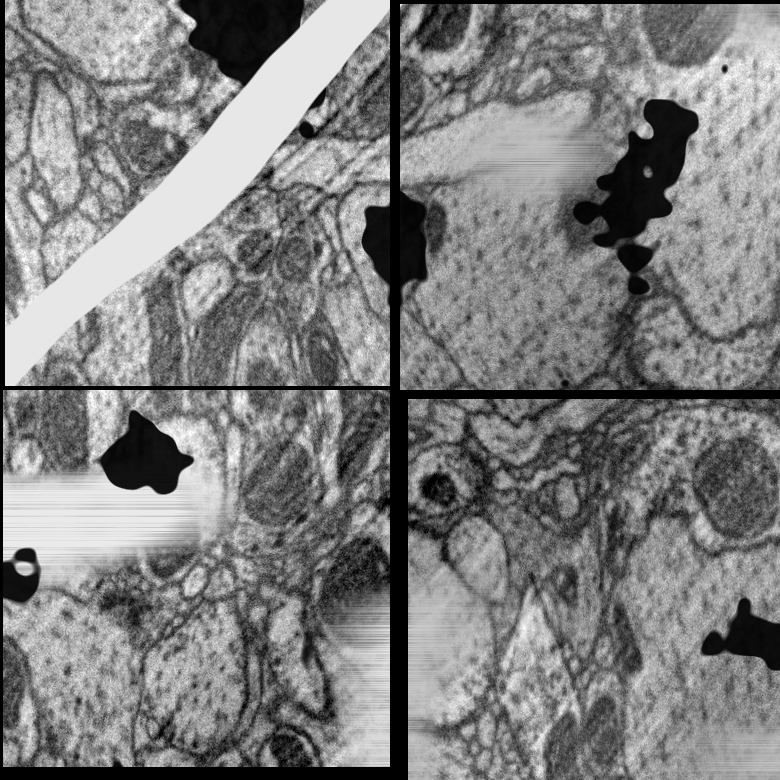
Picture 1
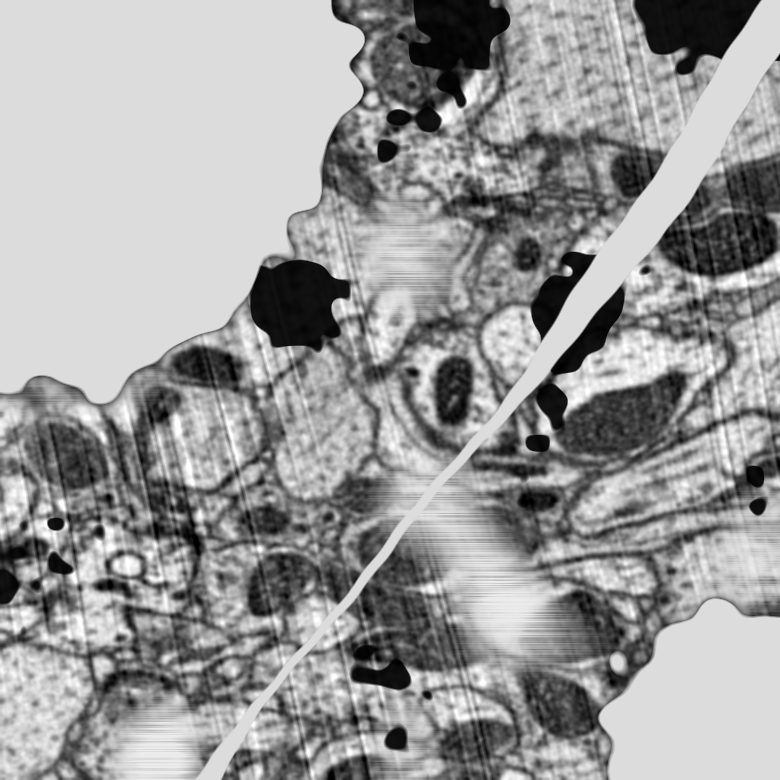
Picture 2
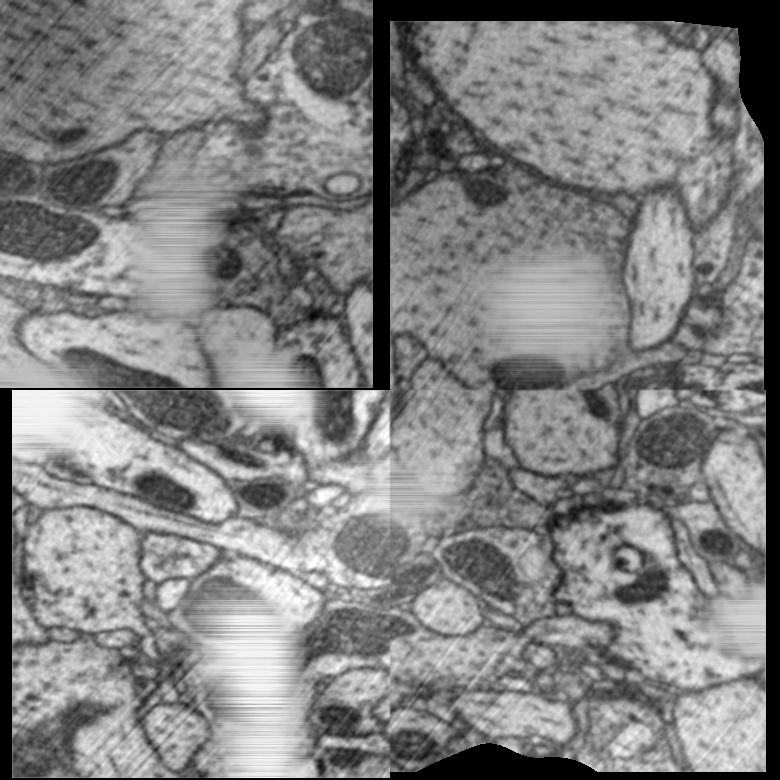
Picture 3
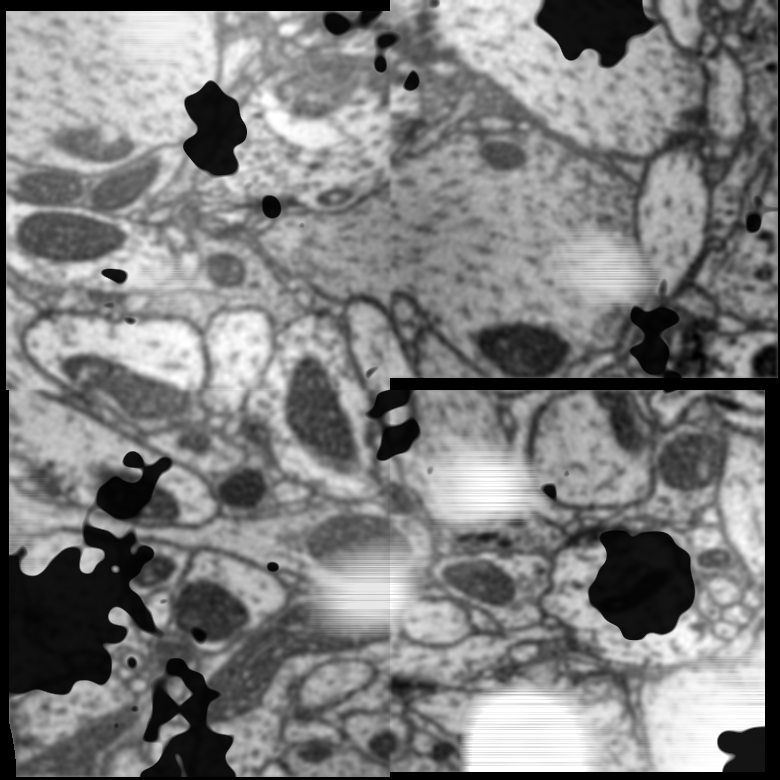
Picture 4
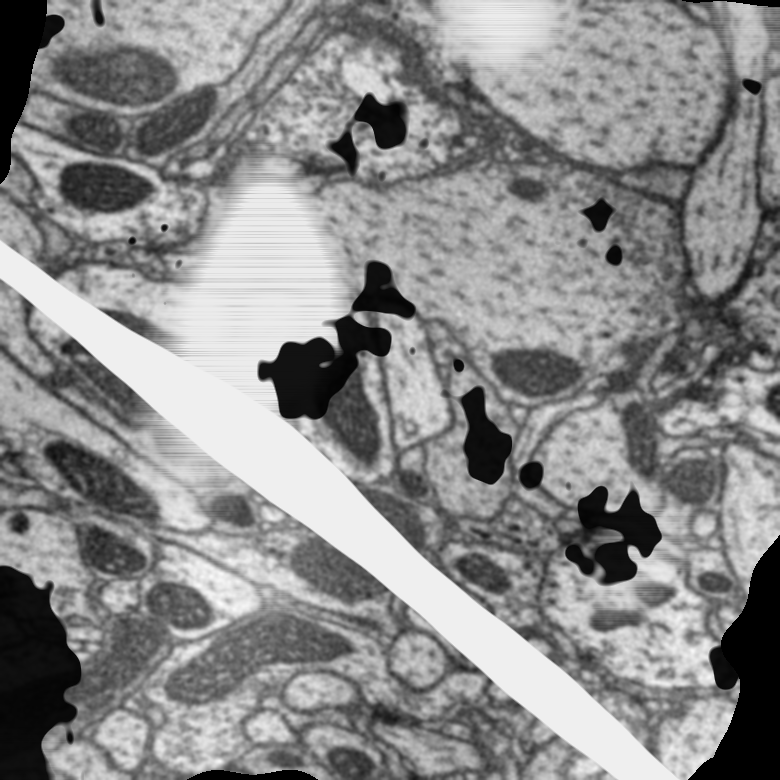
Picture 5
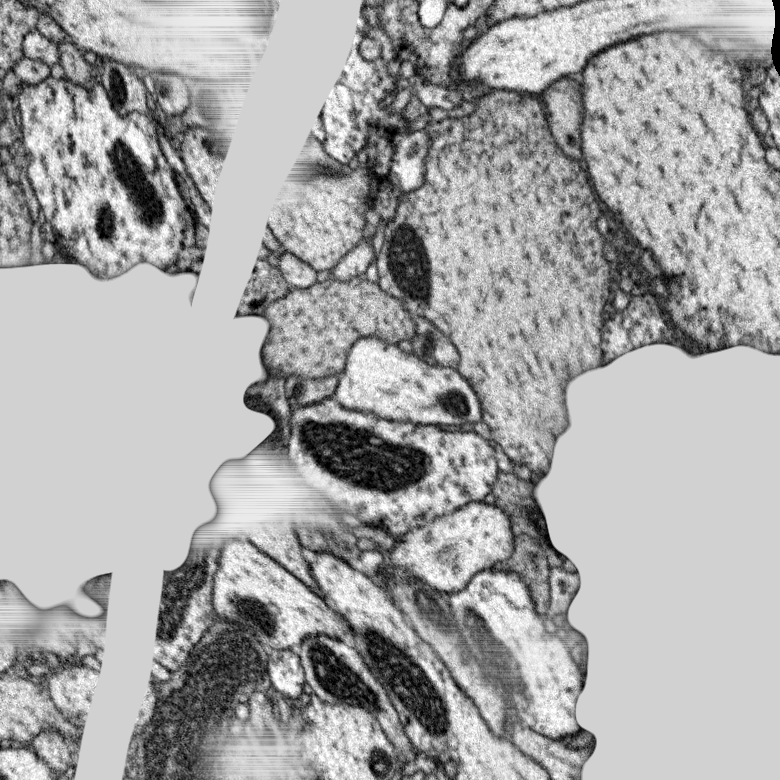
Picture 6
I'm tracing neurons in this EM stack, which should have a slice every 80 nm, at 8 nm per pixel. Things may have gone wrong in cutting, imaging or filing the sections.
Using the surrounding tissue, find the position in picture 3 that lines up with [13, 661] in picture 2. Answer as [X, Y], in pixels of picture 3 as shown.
[750, 695]

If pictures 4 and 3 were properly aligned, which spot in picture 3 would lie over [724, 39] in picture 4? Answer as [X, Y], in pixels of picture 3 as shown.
[723, 39]

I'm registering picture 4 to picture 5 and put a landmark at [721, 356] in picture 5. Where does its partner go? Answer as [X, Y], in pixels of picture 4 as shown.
[691, 321]

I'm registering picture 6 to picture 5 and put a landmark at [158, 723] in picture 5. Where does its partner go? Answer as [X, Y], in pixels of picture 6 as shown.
[85, 652]

